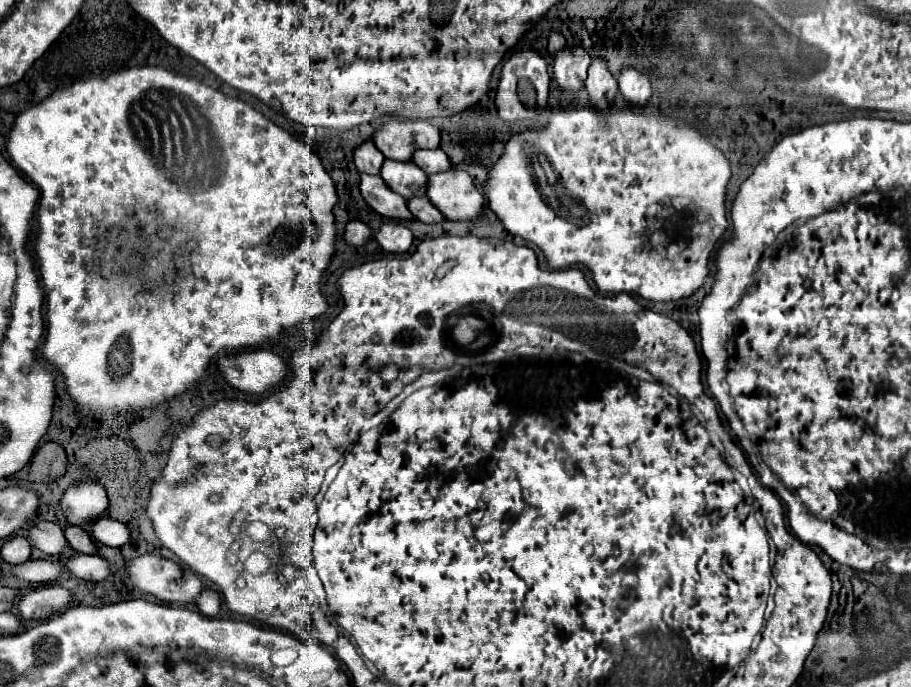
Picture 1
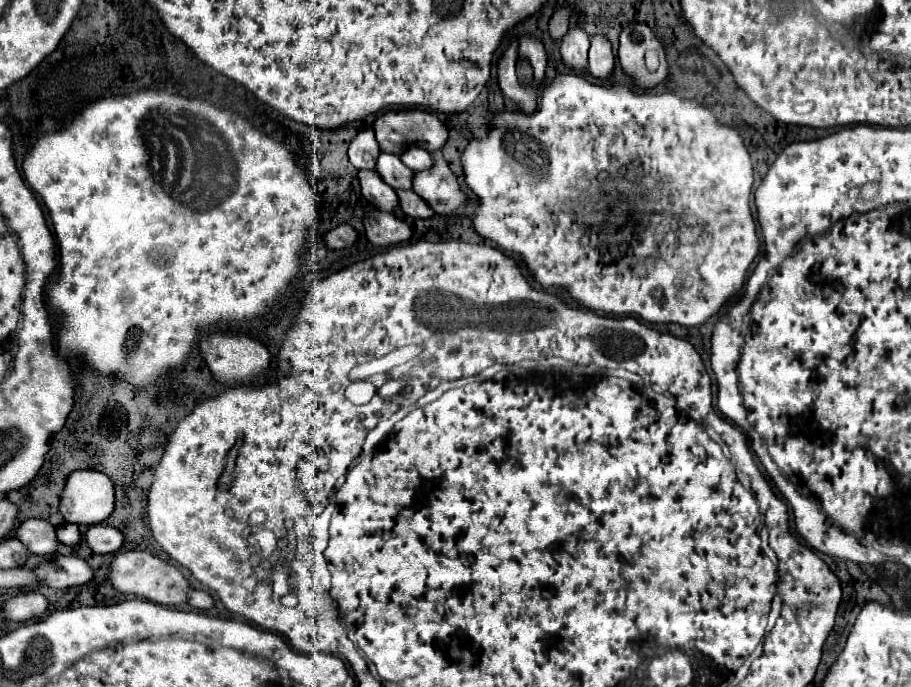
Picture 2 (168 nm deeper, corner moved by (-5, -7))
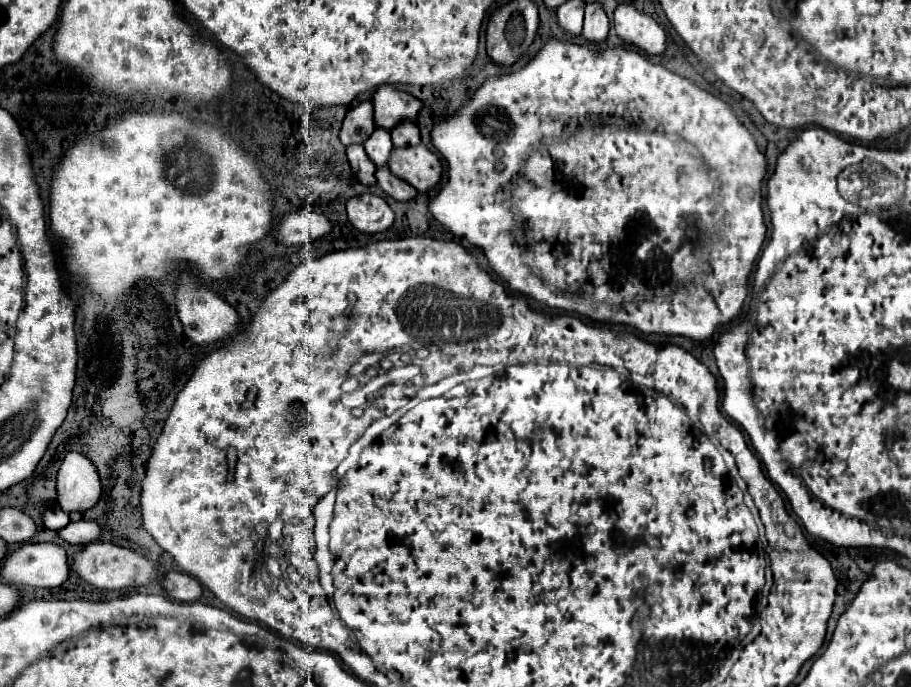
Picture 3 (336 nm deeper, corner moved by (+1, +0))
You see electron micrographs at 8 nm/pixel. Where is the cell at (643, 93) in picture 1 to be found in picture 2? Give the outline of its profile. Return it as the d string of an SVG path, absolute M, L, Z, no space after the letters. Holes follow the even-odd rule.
M630 24L620 34L620 48L618 48L618 60L628 78L634 80L634 84L642 90L650 90L658 86L666 74L668 64L664 58L664 48L652 34L652 30L646 24ZM648 50L656 50L660 56L660 66L656 72L648 72L644 64L644 56Z

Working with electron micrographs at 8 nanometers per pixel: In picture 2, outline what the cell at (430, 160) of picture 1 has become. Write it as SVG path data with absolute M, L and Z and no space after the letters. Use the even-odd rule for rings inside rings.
M412 146L412 148L404 154L402 162L408 164L408 168L414 170L414 172L422 172L422 170L428 170L428 168L434 166L432 154L428 154L426 150L420 150L420 146Z

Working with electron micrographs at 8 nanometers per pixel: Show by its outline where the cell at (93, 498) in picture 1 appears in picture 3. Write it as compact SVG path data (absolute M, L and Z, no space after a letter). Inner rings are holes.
M76 451L66 453L58 471L58 505L66 511L92 509L102 495L102 485L92 461Z

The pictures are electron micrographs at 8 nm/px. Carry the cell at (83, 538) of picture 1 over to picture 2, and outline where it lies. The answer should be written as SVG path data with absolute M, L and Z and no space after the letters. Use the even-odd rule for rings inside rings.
M62 524L62 526L58 526L56 534L58 534L58 540L62 544L72 546L72 548L80 546L80 542L82 542L82 536L80 536L80 530L76 524Z

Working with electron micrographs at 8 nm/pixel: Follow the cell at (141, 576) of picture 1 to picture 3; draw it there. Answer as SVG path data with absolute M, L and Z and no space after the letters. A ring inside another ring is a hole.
M94 541L94 543L84 545L82 551L74 553L72 561L74 561L74 571L78 573L78 577L82 581L90 583L92 587L104 589L104 591L140 587L140 585L146 585L146 583L154 581L156 577L160 577L160 573L154 569L154 563L150 559L138 555L132 549L124 549L114 543L104 543L104 541Z

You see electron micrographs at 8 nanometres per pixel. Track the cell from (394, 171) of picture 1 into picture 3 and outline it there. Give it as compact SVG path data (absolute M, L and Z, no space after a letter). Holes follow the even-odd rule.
M380 127L374 129L374 133L370 135L370 139L366 139L364 149L368 153L368 157L378 165L386 165L390 151L392 151L392 141L390 141L390 131L382 131Z

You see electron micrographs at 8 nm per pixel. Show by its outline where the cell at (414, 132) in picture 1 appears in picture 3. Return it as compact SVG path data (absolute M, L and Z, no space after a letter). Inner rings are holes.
M382 85L372 95L374 103L374 121L378 127L392 129L404 119L416 121L422 103L406 91L398 91L392 85Z

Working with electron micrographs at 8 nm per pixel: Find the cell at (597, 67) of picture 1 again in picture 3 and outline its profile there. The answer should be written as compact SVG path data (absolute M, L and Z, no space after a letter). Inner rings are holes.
M590 3L586 5L586 17L584 17L584 29L582 29L582 37L588 39L590 43L604 43L608 37L608 17L606 11L600 3Z

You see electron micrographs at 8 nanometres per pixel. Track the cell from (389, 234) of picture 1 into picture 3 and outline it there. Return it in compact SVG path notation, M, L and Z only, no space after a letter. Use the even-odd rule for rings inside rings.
M364 193L346 201L348 221L362 233L378 233L394 223L394 213L388 203L372 193Z

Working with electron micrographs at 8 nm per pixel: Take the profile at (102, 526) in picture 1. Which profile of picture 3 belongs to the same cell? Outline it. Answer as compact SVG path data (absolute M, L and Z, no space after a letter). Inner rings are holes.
M82 519L76 523L68 523L64 529L58 531L58 537L66 543L72 543L72 545L88 545L92 541L98 541L100 525Z

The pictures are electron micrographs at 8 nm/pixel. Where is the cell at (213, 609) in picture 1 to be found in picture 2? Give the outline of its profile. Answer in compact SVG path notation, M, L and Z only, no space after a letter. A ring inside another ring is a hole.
M190 590L188 592L188 604L198 608L198 610L210 610L214 606L214 600L208 592L202 592L202 590Z

